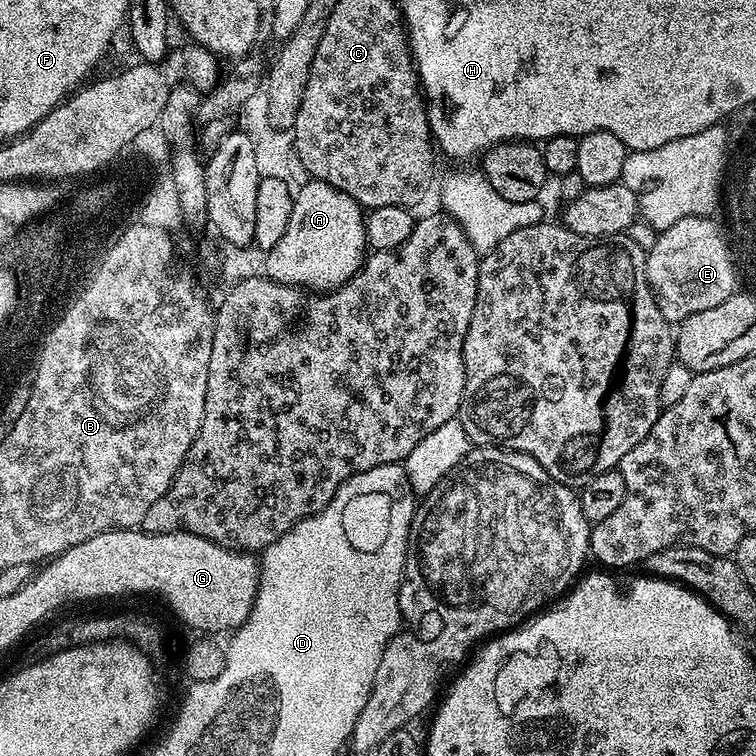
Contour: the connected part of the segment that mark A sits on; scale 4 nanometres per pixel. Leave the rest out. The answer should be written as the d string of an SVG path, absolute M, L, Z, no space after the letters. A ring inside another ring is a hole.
M309 178L295 189L290 222L286 222L286 234L282 234L282 239L267 249L265 256L268 257L264 260L263 271L269 280L286 284L289 288L309 288L307 291L312 294L323 294L342 287L363 266L369 251L365 219L365 209L354 198L350 198L350 194L342 194L342 190L326 182Z

